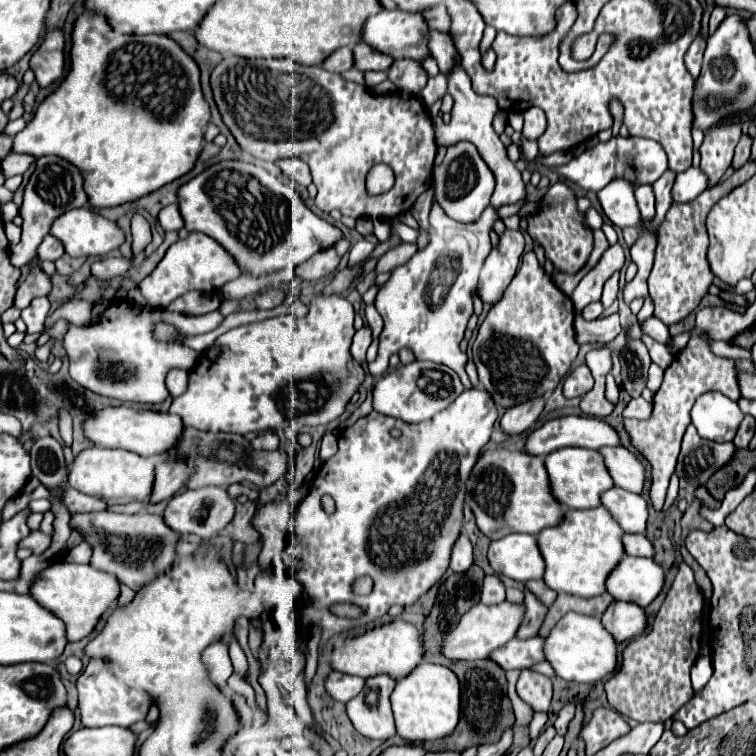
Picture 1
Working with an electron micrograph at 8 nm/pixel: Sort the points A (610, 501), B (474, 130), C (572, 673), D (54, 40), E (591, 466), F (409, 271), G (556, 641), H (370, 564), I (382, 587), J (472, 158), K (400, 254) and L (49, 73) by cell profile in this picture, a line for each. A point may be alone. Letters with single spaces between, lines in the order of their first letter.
A
B
C G
D L
E
F
H I
J
K

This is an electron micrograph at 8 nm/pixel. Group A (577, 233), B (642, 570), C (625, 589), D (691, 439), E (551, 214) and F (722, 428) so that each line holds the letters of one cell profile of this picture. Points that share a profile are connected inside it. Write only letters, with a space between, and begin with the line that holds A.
A E
B C
D
F

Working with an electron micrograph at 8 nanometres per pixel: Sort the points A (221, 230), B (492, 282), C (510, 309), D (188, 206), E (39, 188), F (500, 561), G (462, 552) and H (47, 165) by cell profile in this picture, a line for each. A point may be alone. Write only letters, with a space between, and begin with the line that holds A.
A D
B
C
E H
F
G

